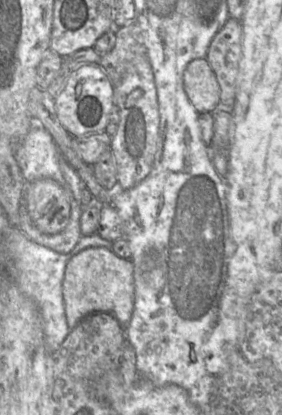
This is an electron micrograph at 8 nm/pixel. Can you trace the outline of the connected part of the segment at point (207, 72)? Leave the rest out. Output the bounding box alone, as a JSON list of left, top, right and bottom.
[183,58,220,112]

